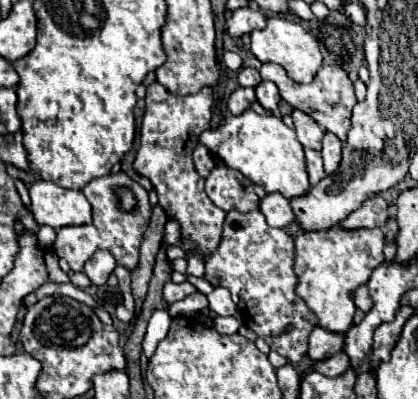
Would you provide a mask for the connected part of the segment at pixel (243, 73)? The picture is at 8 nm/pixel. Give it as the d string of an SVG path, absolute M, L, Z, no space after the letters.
M241 68L239 70L239 84L241 86L257 86L261 82L261 76L259 76L259 70L255 68Z

